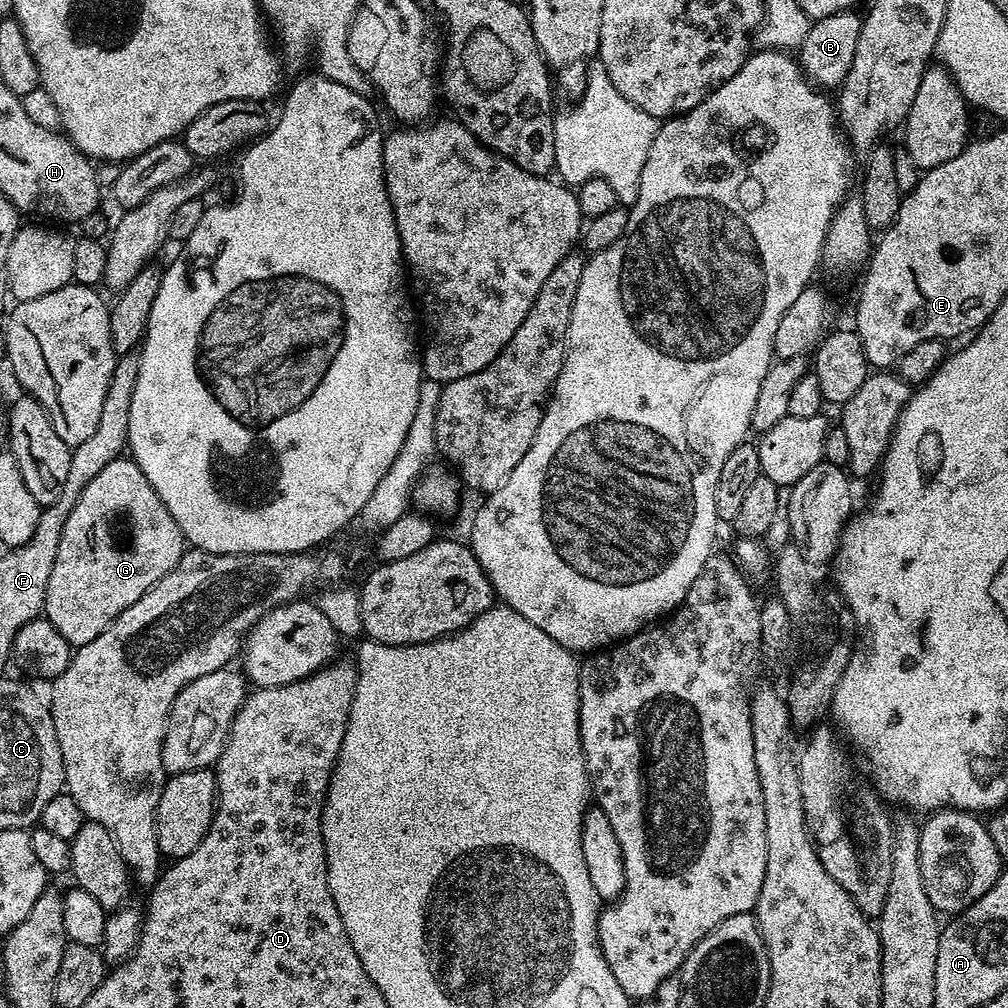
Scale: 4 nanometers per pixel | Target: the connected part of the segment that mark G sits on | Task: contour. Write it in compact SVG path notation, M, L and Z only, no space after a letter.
M121 458L105 466L82 490L78 502L62 526L62 538L58 542L58 554L54 558L54 570L50 570L50 582L46 586L43 615L66 638L66 642L79 646L94 642L102 630L106 630L150 586L154 586L184 557L186 541L178 522L170 518L170 510L158 498L154 486L146 482L146 474L131 458Z

